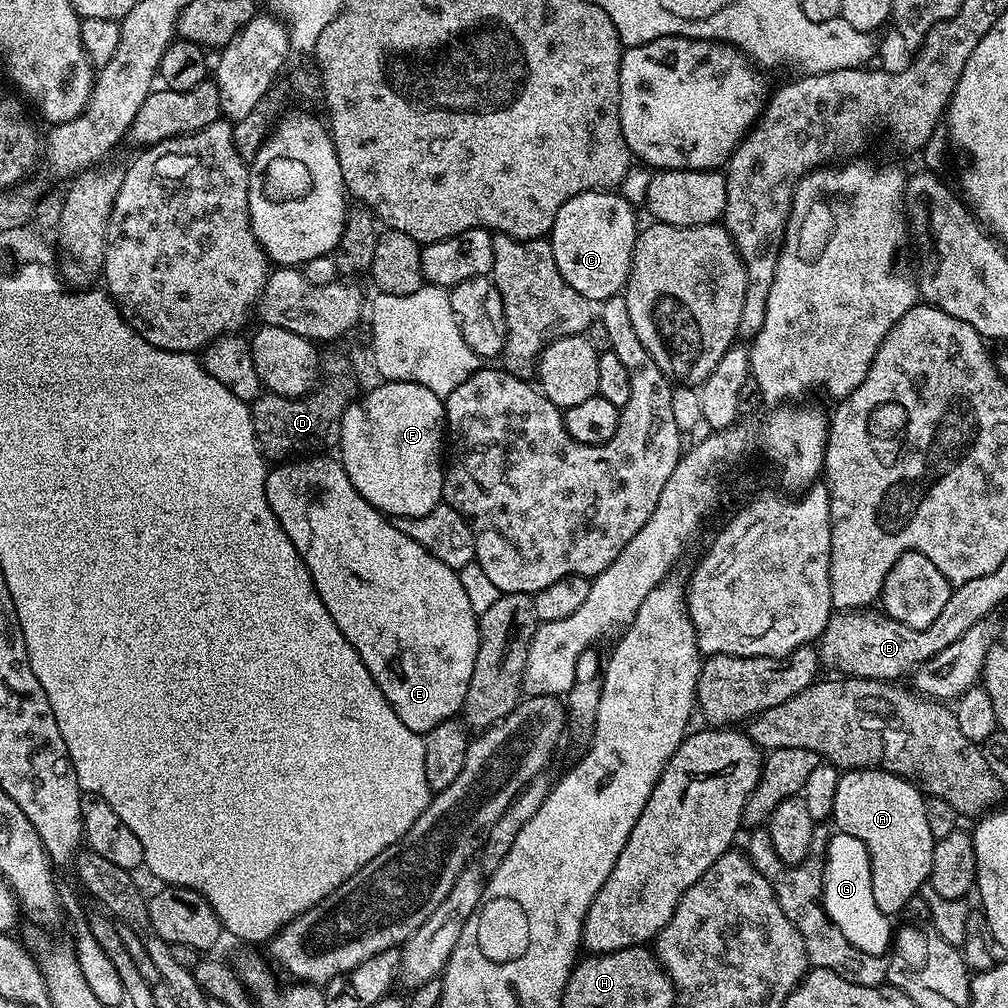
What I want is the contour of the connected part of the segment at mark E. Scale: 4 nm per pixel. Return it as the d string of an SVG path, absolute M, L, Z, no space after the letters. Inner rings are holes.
M317 454L281 463L269 471L264 489L270 510L274 510L282 530L286 530L306 562L330 618L334 618L350 646L358 650L370 678L378 682L378 690L382 690L394 714L402 718L402 726L423 734L453 719L464 707L480 645L478 614L470 606L466 590L462 590L459 571L438 562L434 554L402 534L389 517L370 506L354 490L339 459Z

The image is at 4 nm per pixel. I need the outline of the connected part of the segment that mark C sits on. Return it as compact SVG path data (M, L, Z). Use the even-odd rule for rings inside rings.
M616 190L579 192L558 210L550 233L554 262L578 294L587 300L603 302L617 295L628 283L632 251L636 245L637 209Z

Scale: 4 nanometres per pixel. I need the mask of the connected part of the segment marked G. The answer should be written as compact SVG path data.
M837 831L834 834L826 848L826 860L824 864L822 863L823 894L820 902L824 906L824 912L843 937L856 949L860 949L863 953L868 953L871 956L885 955L891 947L894 930L890 928L891 919L884 912L878 910L878 906L874 902L869 852L866 850L865 843L854 835L842 831Z

